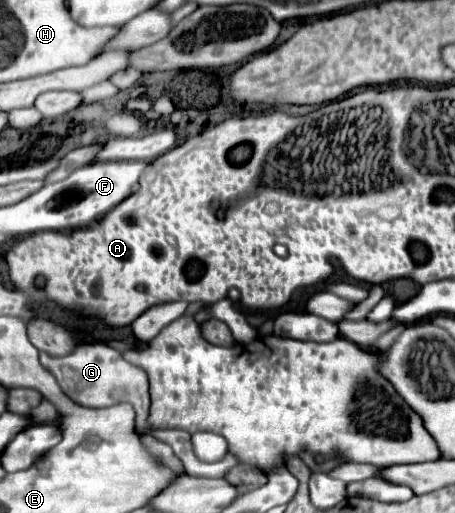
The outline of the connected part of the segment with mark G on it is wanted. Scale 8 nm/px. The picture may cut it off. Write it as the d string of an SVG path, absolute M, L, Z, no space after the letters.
M94 343L94 345L82 345L74 353L66 357L52 357L46 351L40 353L40 363L56 377L58 385L64 387L62 391L78 405L82 407L92 407L92 409L102 409L102 407L112 407L116 403L130 403L136 409L136 419L138 419L138 431L140 435L152 435L152 437L166 437L164 443L168 443L174 451L174 455L180 461L198 461L194 455L194 447L190 441L190 433L186 431L176 431L176 429L154 429L150 427L148 419L148 409L150 409L150 397L148 397L148 375L144 369L134 367L128 363L122 353L108 343Z

